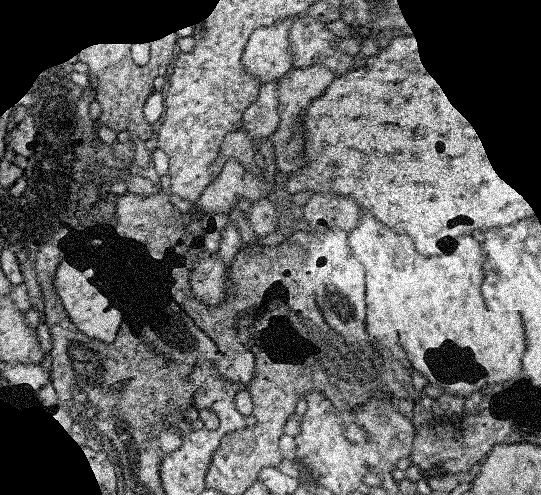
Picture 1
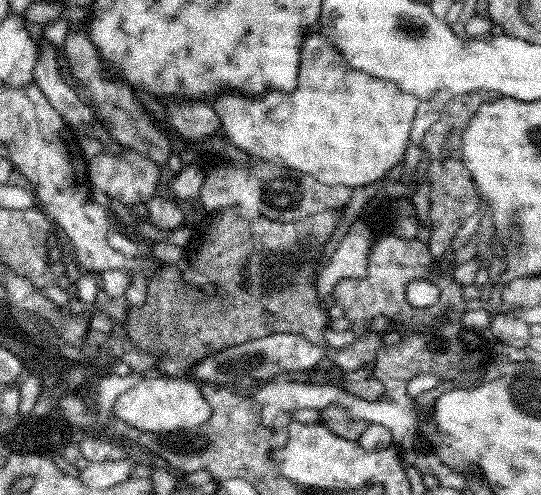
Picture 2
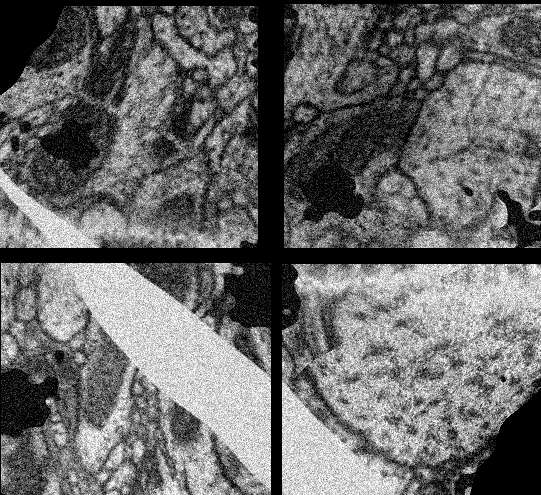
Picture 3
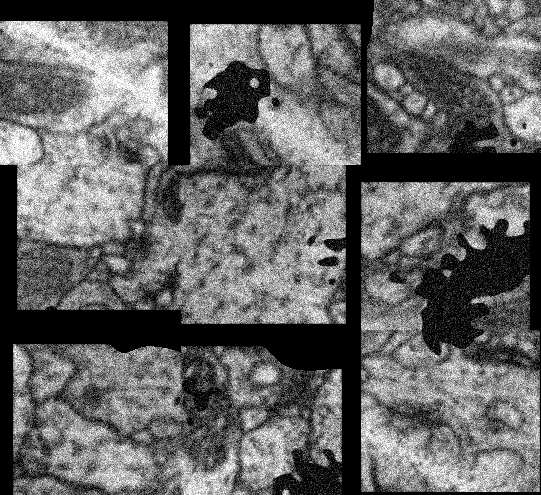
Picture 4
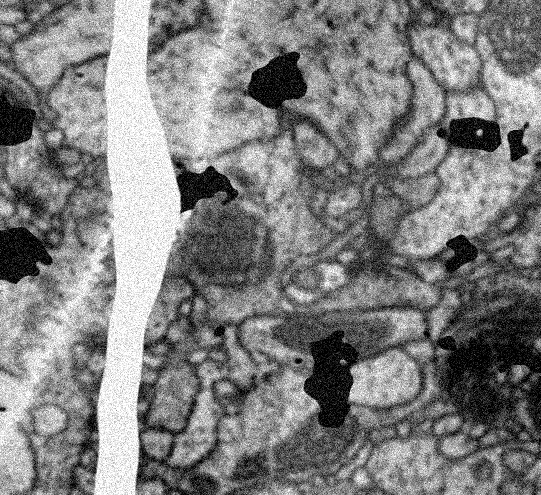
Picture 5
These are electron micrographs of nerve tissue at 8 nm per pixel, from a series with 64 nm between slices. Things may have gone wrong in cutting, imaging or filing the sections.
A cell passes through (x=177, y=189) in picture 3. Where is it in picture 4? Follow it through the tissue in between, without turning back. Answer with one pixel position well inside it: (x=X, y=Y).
(x=59, y=102)

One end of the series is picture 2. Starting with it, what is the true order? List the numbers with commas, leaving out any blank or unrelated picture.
2, 1, 5, 4, 3

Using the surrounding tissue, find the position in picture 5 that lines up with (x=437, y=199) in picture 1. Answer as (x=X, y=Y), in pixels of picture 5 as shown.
(x=248, y=42)

